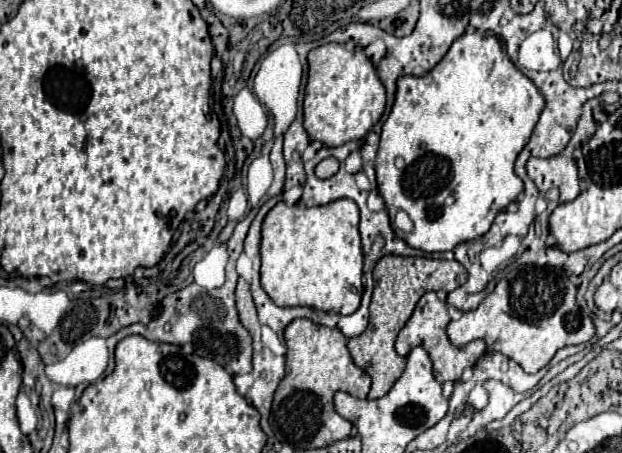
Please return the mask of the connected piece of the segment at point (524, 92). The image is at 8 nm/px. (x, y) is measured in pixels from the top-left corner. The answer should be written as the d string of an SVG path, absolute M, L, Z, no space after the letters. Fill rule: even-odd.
M465 32L451 44L449 52L431 72L421 78L401 76L397 80L395 104L383 124L375 172L379 194L385 200L389 216L393 218L395 210L403 208L413 222L413 232L403 234L403 240L411 248L445 252L461 242L481 238L491 228L495 216L503 212L509 202L519 198L523 182L513 172L513 164L517 154L529 142L543 106L543 94L513 66L499 38L491 32ZM397 156L405 160L405 170L395 168ZM449 194L455 196L455 200L451 206L445 206Z

